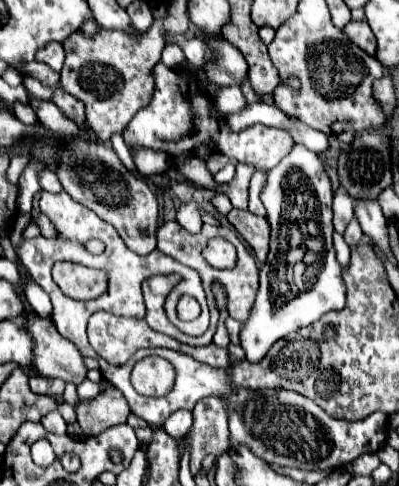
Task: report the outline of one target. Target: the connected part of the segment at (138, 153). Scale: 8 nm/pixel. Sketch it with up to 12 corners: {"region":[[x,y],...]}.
{"region":[[134,147],[134,163],[143,176],[168,169],[167,154]]}

